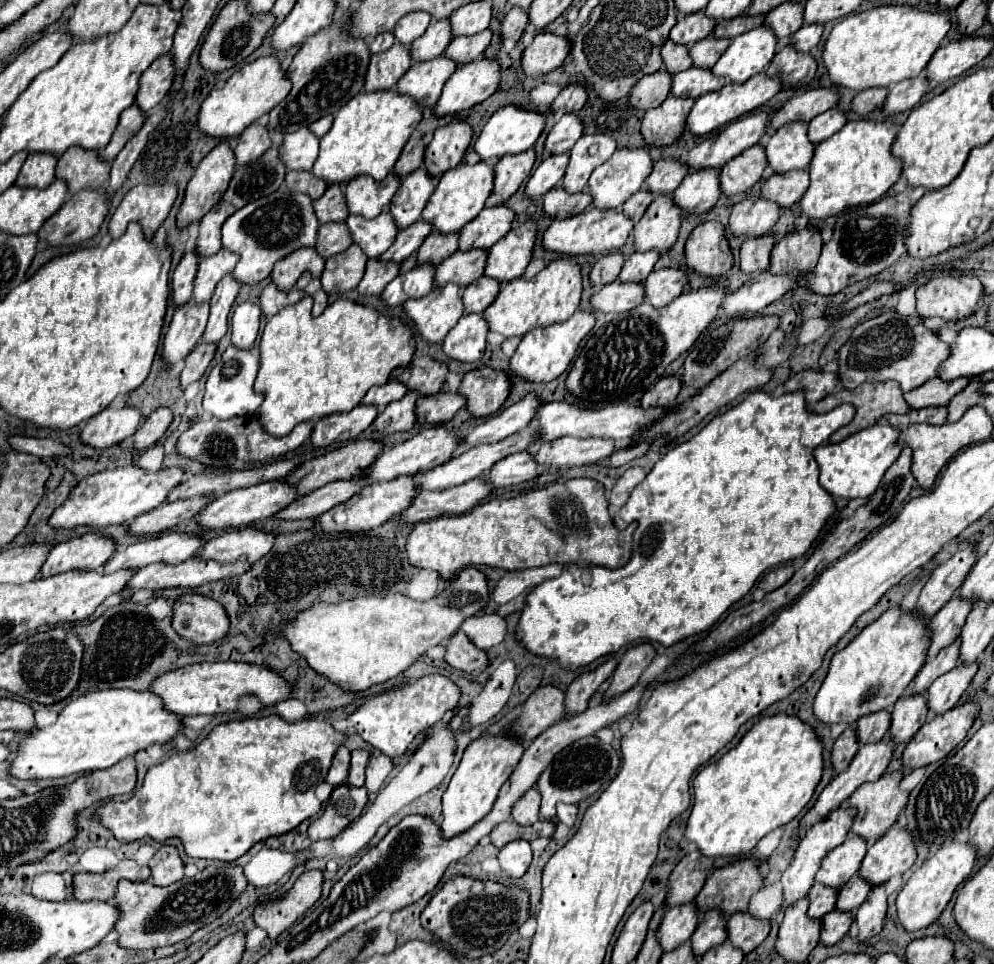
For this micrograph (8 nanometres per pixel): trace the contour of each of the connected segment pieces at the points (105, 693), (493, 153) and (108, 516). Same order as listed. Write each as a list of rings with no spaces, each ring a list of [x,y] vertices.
[[[96,690],[88,692],[76,700],[72,700],[60,714],[52,726],[36,728],[28,736],[20,740],[16,750],[16,758],[10,762],[10,776],[18,780],[42,780],[42,778],[64,778],[70,774],[84,774],[92,770],[104,770],[114,766],[126,756],[134,756],[136,752],[144,750],[152,742],[168,742],[180,730],[180,718],[174,714],[166,714],[162,710],[162,702],[154,698],[148,690],[134,692],[134,690]]]
[[[502,106],[498,112],[492,114],[488,124],[484,126],[480,138],[474,144],[474,150],[482,156],[484,162],[502,158],[504,154],[524,152],[536,144],[536,140],[544,132],[544,126],[546,126],[546,118],[542,114],[538,114],[536,110],[526,110],[520,106]]]
[[[136,464],[92,474],[72,488],[66,502],[58,506],[50,516],[50,524],[54,528],[74,528],[74,526],[104,528],[110,524],[132,522],[136,516],[160,506],[170,494],[170,490],[182,482],[184,474],[186,474],[184,468],[162,468],[150,474]]]

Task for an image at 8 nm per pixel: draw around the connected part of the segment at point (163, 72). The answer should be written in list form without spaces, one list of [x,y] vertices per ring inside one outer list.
[[[164,54],[156,58],[146,74],[142,74],[140,90],[138,90],[138,106],[142,112],[150,112],[154,106],[158,106],[170,92],[176,78],[174,60],[170,54]]]

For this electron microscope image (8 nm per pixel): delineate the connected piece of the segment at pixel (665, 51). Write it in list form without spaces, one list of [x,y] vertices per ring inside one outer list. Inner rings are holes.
[[[668,40],[662,46],[662,60],[666,64],[666,70],[670,70],[670,74],[692,68],[692,58],[688,54],[688,48],[682,44],[674,44],[672,40]]]

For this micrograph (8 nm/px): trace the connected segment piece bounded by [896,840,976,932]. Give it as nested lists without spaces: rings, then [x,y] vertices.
[[[950,840],[938,848],[936,854],[932,854],[906,882],[906,886],[900,890],[896,898],[896,908],[898,908],[898,918],[902,926],[910,932],[926,928],[928,924],[936,922],[940,914],[944,912],[946,904],[950,902],[954,890],[970,876],[976,860],[976,848],[968,842],[960,840]]]

